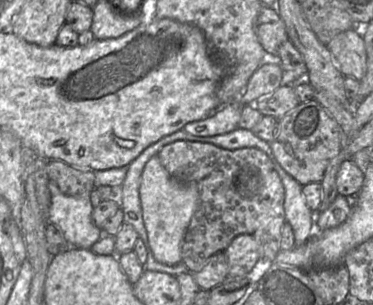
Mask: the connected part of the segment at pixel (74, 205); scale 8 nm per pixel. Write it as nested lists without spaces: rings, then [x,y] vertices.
[[[49,181],[48,187],[51,193],[49,223],[61,229],[70,247],[90,249],[104,236],[92,220],[90,196],[65,195],[53,181]]]

